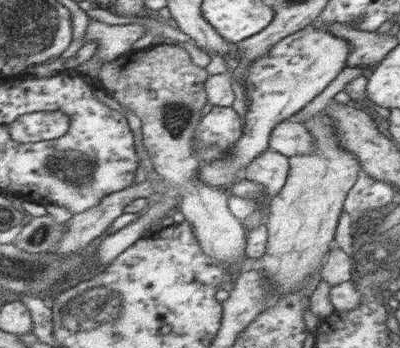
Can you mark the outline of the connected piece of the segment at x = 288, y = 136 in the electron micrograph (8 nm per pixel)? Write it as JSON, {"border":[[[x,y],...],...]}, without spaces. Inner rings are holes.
{"border":[[[285,119],[270,134],[268,146],[287,157],[314,151],[314,136],[308,132],[304,123]]]}

